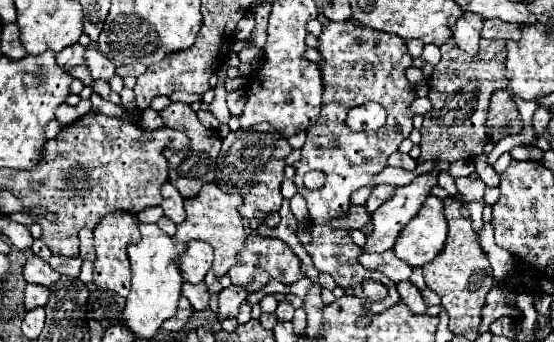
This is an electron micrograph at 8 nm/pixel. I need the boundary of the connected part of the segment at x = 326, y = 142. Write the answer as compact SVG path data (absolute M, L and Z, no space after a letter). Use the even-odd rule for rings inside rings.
M346 21L346 23L326 23L322 27L322 33L318 35L318 51L320 51L320 69L322 69L322 79L324 79L324 89L326 93L322 93L322 117L318 117L318 125L312 125L308 129L308 137L306 137L306 143L302 147L302 157L294 163L294 169L296 169L296 177L294 177L294 183L298 187L298 193L306 199L308 203L308 209L310 209L310 227L312 227L312 243L306 245L312 261L314 261L314 267L322 273L328 273L334 277L336 285L346 289L346 287L352 287L354 289L354 295L356 297L364 297L362 293L362 283L372 279L372 281L380 281L386 289L388 289L388 297L378 301L378 307L380 311L384 311L384 307L392 307L400 295L396 291L396 285L384 277L380 271L368 271L364 269L360 263L358 263L358 257L362 253L362 249L348 237L348 231L342 231L342 229L332 229L330 227L330 221L340 217L344 211L348 211L350 207L350 195L368 185L372 181L374 175L378 175L384 167L386 167L386 161L390 157L390 153L398 151L398 145L412 133L412 117L414 113L410 111L410 103L416 99L414 95L414 85L406 79L406 69L412 67L412 57L406 49L406 41L400 39L398 35L392 35L392 33L382 33L382 31L376 31L376 29L370 29L366 25L358 25L358 23L352 23L352 21ZM368 101L376 101L380 103L386 113L388 113L388 119L386 119L386 125L382 125L380 129L376 131L352 131L348 129L346 125L346 115L352 107L358 107L358 105L364 105ZM308 171L322 171L326 175L326 181L324 181L324 187L316 189L316 191L308 191L304 185L302 185L302 177L308 173Z

